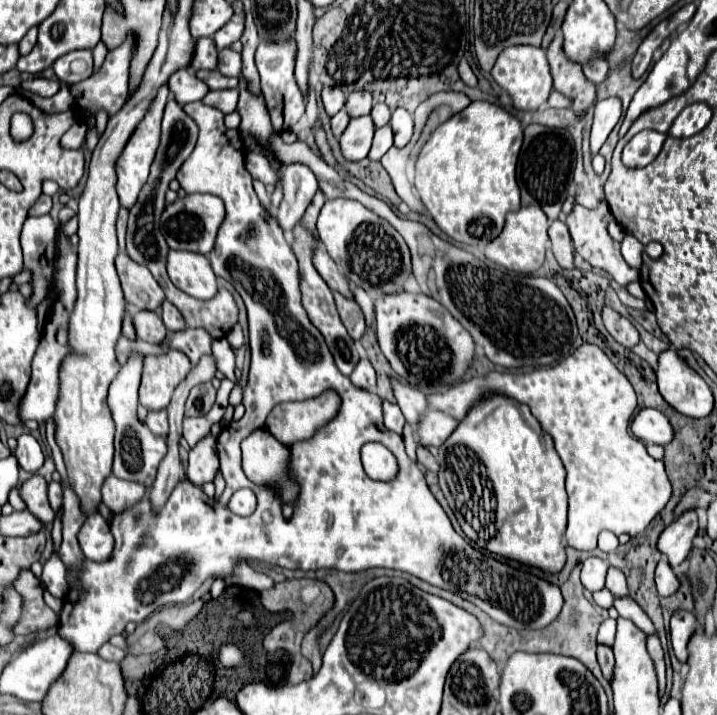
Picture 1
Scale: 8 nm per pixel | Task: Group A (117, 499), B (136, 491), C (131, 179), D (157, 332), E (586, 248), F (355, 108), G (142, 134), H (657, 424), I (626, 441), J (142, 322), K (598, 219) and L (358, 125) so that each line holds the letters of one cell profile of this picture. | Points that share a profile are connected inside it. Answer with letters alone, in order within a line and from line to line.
A B
C G
D J
E K
F
H
I
L

